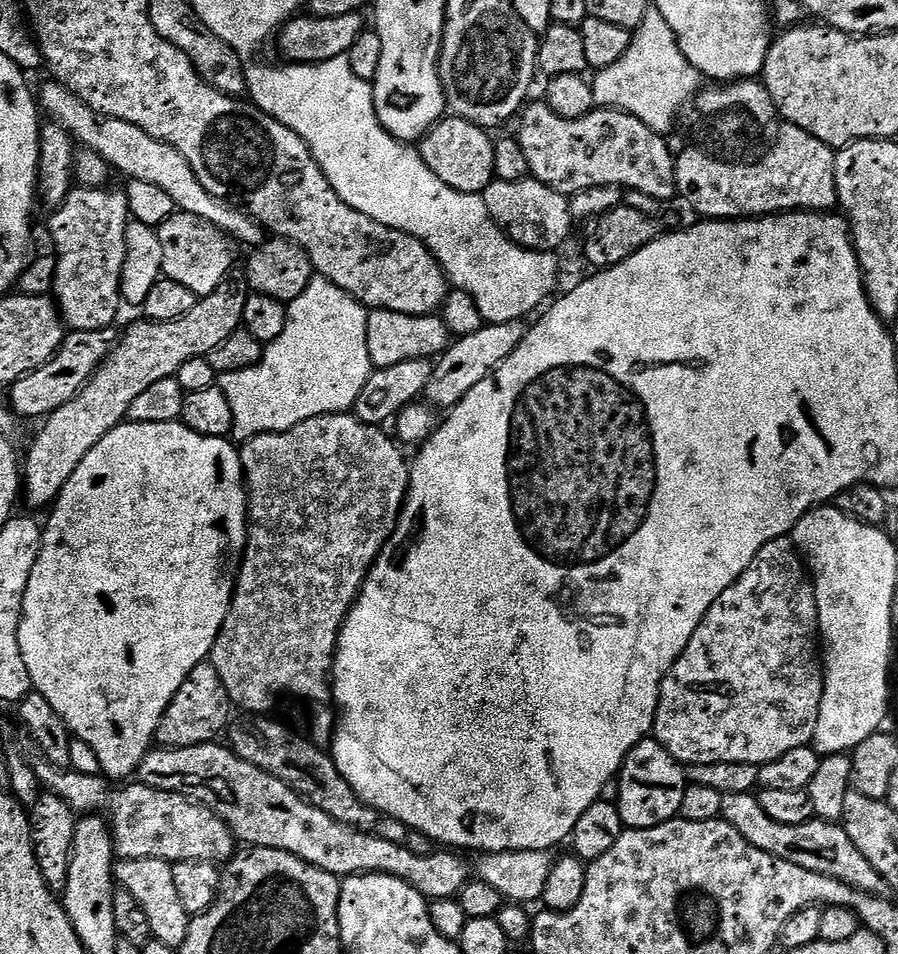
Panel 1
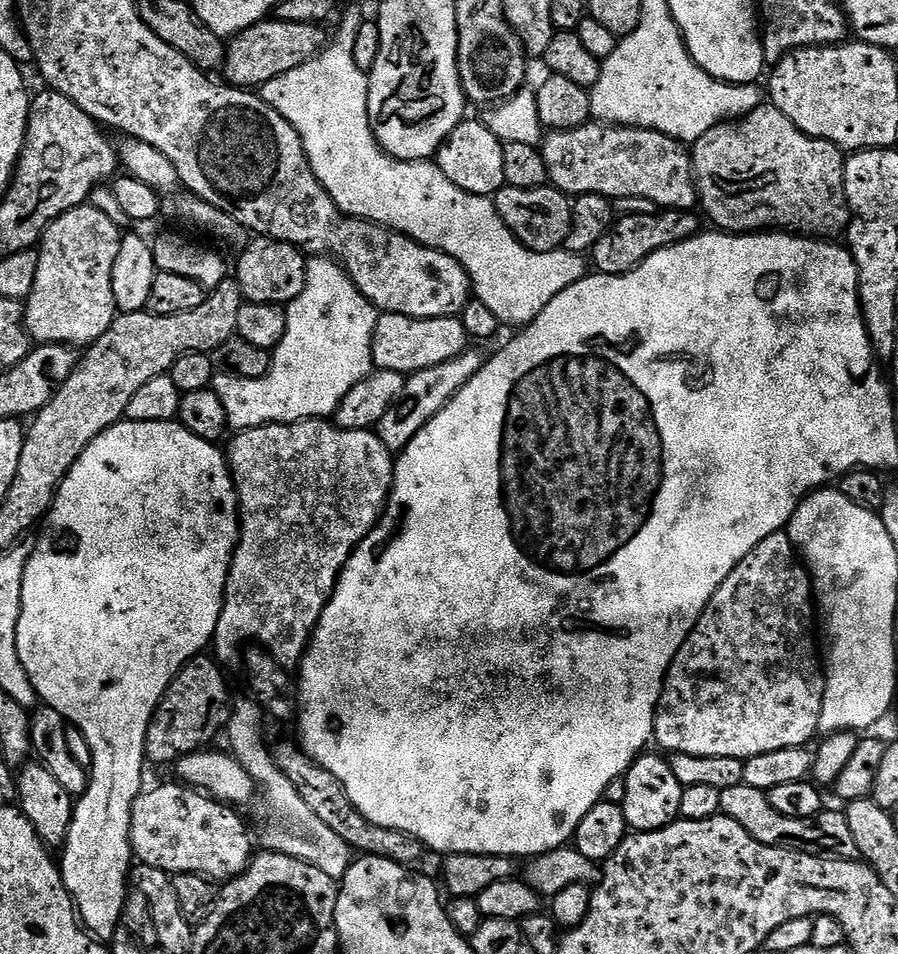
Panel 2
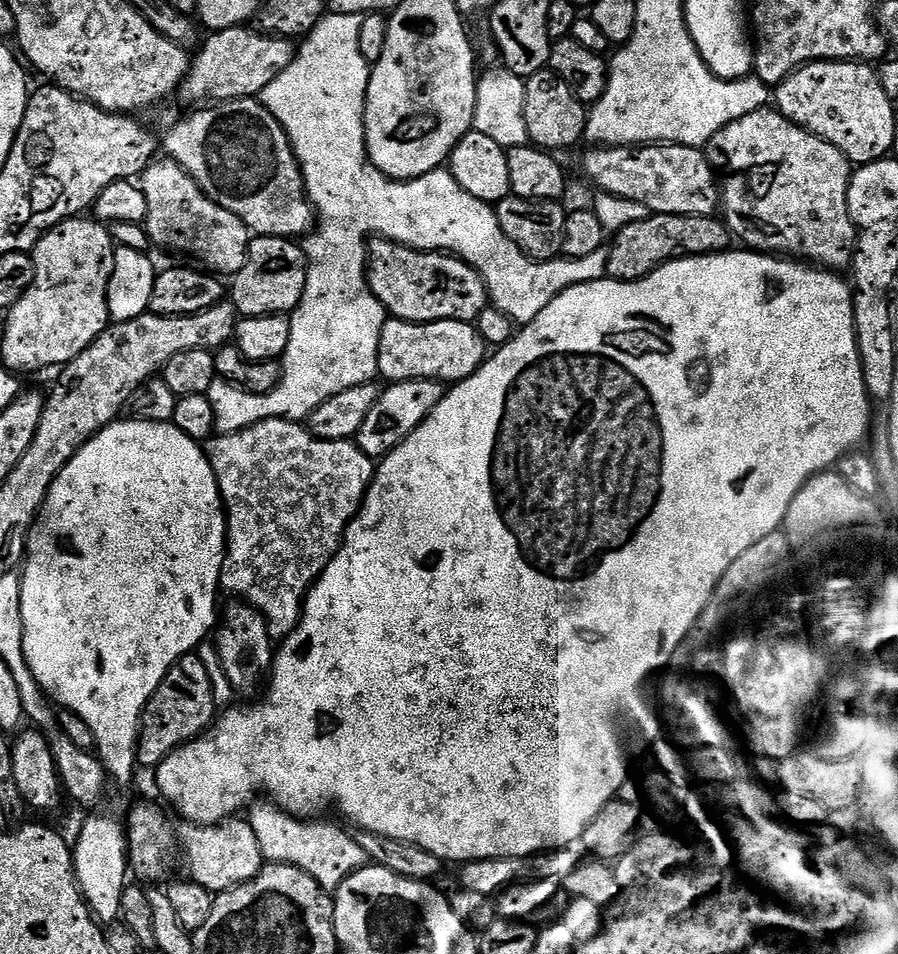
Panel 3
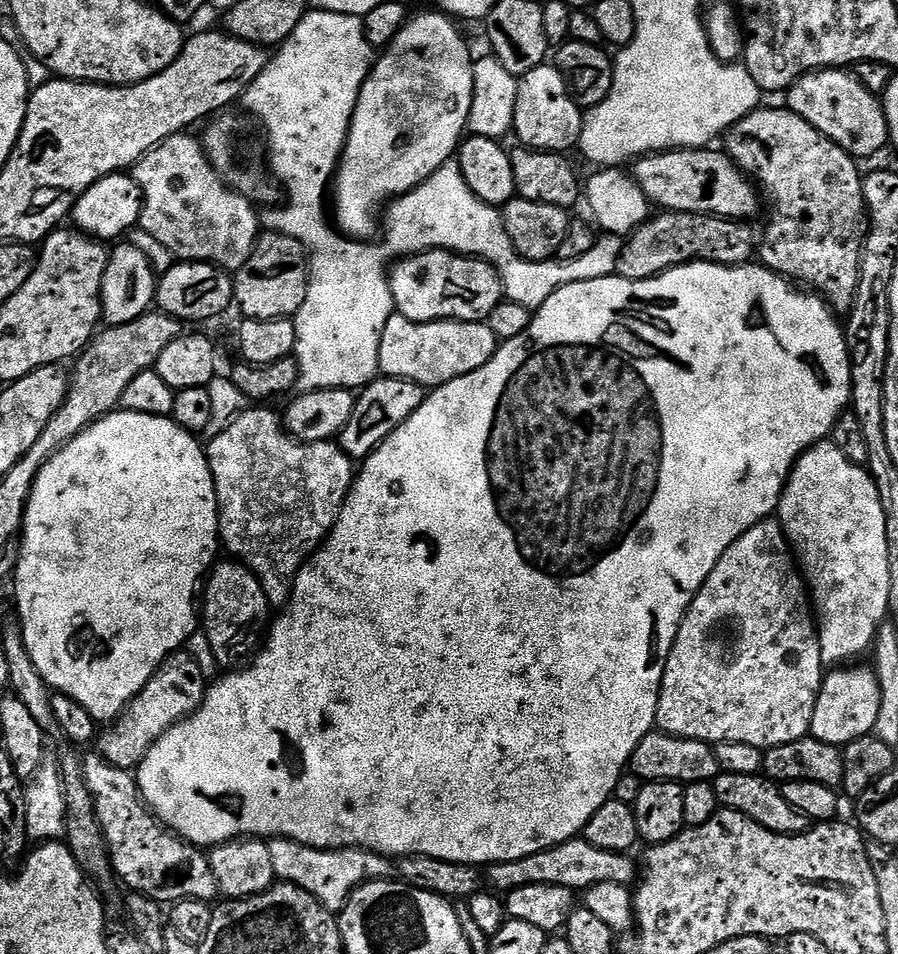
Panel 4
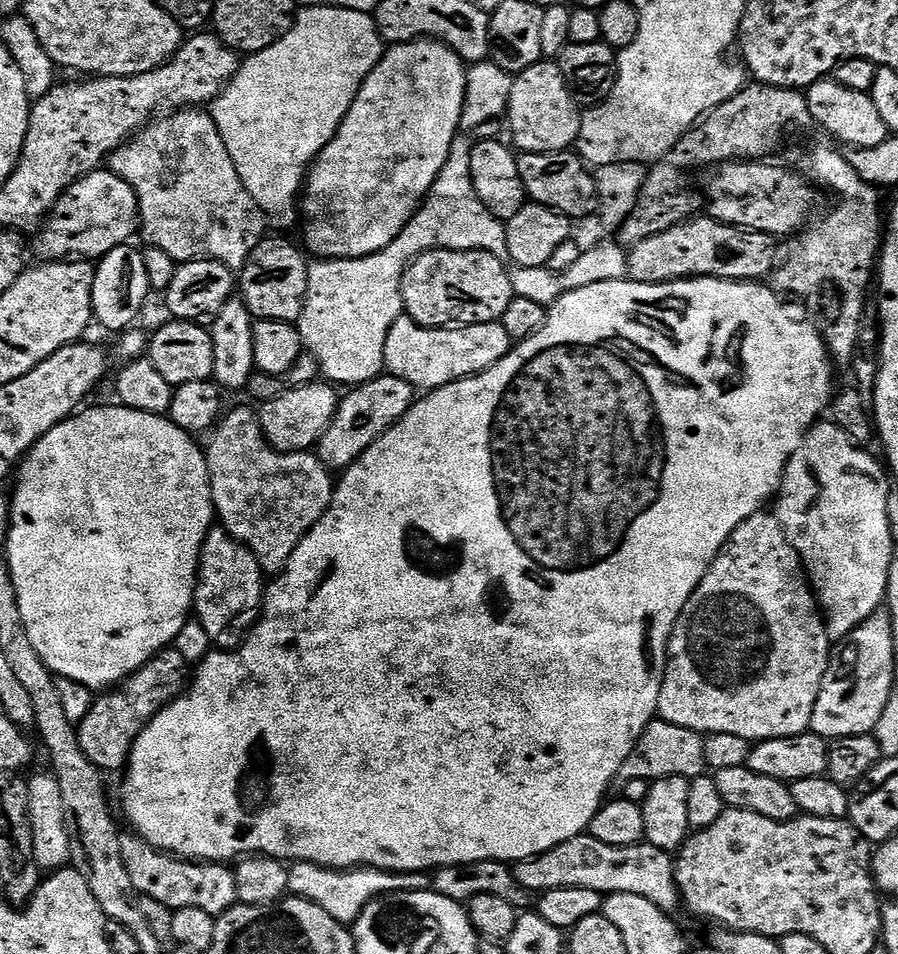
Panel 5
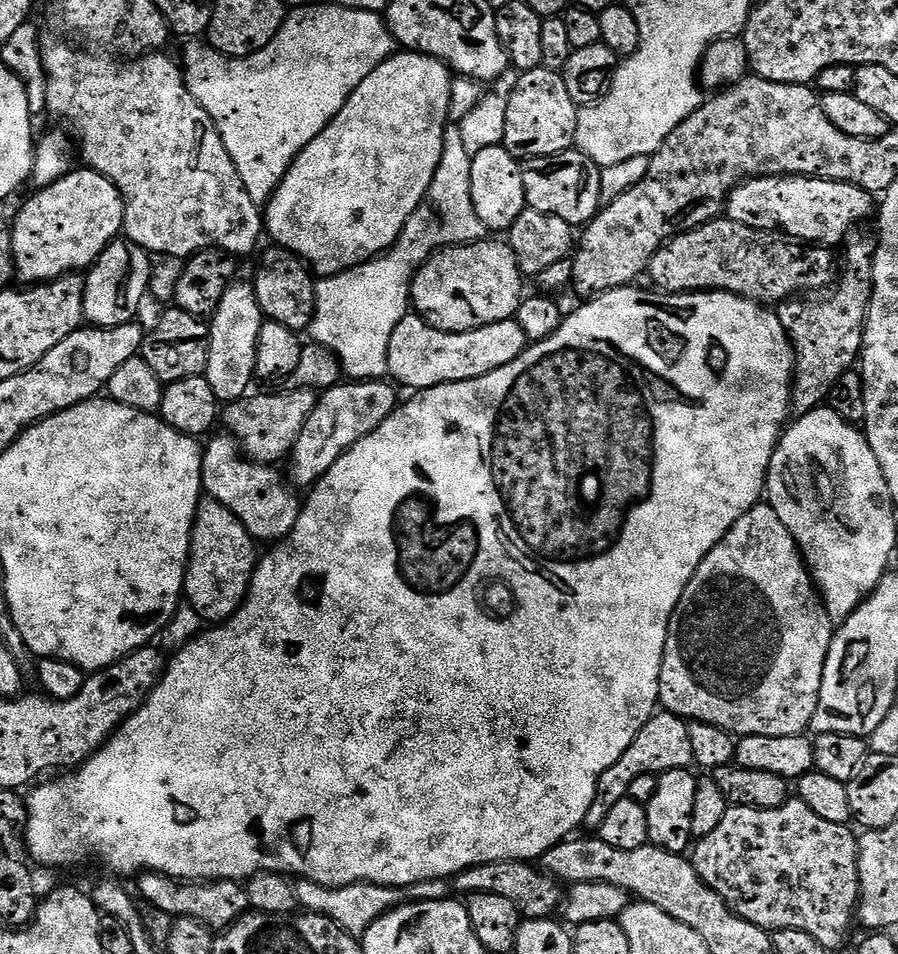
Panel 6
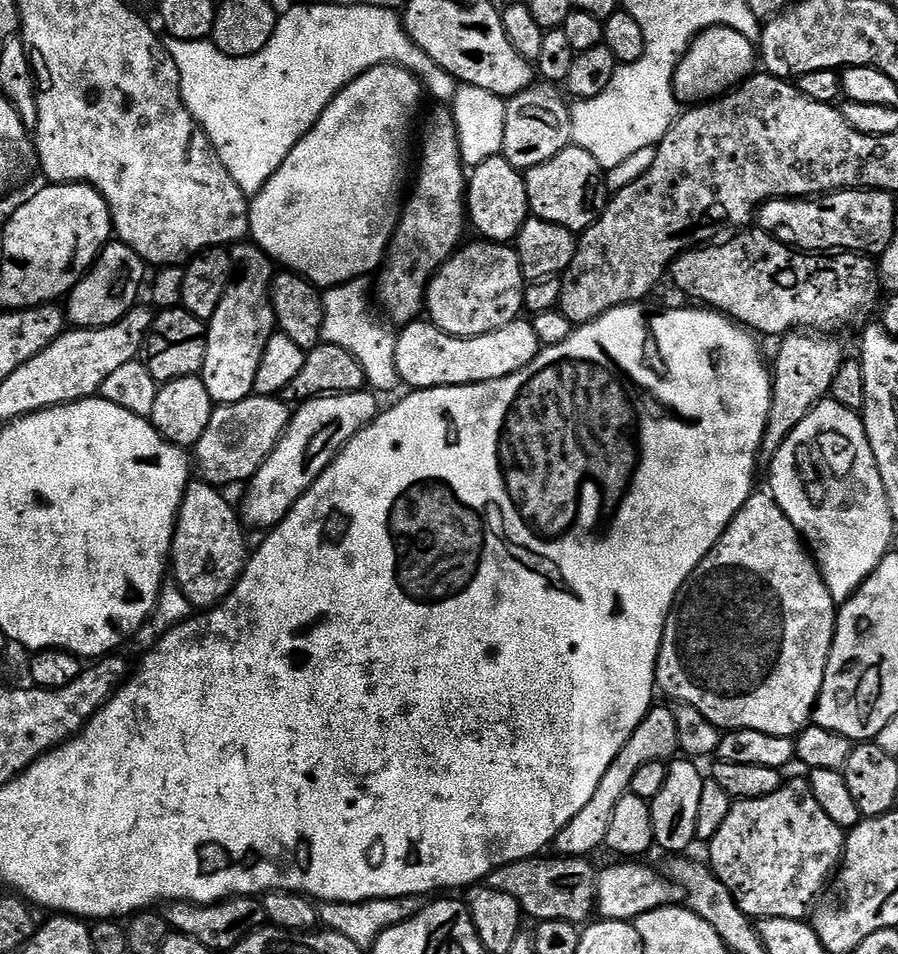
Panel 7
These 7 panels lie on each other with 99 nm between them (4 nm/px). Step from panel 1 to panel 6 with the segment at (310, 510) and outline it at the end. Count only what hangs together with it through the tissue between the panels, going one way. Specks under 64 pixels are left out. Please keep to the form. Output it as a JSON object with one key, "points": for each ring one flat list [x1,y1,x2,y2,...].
{"points":[[213,435,207,441,209,444,203,445,202,482,204,492,211,499,222,502,222,506,226,506,226,510,230,510,230,514,234,514,238,518,238,522,242,522,242,526,246,526,246,530,251,534,253,540,279,542,286,539,294,530,300,517,301,497,300,499,296,497,292,493,293,485,287,479,284,481,280,477,281,469,279,467,254,463,240,449,240,444,235,436,223,435]]}

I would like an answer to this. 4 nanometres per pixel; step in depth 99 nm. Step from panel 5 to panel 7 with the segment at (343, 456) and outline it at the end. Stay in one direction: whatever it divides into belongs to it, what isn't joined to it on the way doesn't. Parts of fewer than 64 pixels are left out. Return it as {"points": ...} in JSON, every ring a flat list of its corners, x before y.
{"points":[[365,390,336,392,333,396,315,396,313,400,303,401,293,411,292,420,286,426,278,446,274,446,270,458,262,462,258,474,247,485,248,497,242,507,243,519,263,530,271,530,280,524,294,502,298,502,305,490,326,471,345,444,376,419,378,407,375,398,371,391]]}

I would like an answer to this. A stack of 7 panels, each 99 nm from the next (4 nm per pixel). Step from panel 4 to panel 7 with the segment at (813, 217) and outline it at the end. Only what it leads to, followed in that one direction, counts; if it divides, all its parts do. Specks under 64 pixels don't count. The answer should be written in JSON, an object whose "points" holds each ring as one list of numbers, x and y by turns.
{"points":[[793,330,779,341,781,344,776,352,776,368,774,364,771,369,772,405,760,447,761,461,771,461,794,426,798,426,808,411,831,393,834,374,846,359,843,346,832,336,835,335,817,334,812,330]]}

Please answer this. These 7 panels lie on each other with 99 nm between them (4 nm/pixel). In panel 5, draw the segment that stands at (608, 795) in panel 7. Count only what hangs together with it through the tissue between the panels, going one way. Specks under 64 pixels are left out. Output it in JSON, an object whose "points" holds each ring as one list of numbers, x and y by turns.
{"points":[[662,719,651,720,646,730,638,738,634,750,630,750,630,758,622,762,619,779,624,784,635,780,661,780,662,778,686,778,688,781,705,775,709,771,706,762,704,736,694,730,686,730,686,726,674,726]]}

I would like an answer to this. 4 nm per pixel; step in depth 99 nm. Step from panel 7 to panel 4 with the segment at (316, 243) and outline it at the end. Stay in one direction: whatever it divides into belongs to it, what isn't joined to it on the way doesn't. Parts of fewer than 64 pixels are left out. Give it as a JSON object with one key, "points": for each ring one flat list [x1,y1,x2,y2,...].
{"points":[[439,11,420,12,416,17,405,19,404,25,400,27,400,33,395,36,391,44,379,53,378,59,373,63,372,71,367,73,364,78,364,84,358,94,356,109,350,122,348,131,348,141,344,143,344,155,340,158,340,166,336,170,334,177,334,196,336,192,336,212,334,208,334,224,339,231,353,240,371,241,372,236,381,231,382,228,382,206,389,202,405,196,413,188,417,188,426,178,430,178,436,173,446,161,453,159,457,155,458,149,462,143,462,137,465,135,468,119,470,118,470,102,474,98,474,55,468,49,466,41,460,37,460,32,455,28,453,17]]}

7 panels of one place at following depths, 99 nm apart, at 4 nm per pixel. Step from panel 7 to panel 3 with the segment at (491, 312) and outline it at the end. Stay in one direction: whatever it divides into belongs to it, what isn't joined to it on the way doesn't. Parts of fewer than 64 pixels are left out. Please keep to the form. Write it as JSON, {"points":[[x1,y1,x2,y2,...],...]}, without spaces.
{"points":[[372,238,368,242,368,284,372,292,383,302,387,315,397,320,412,320,415,324,429,324,435,320,475,321,489,303,488,288,480,273,459,256,442,252,419,252,400,244,397,240]]}

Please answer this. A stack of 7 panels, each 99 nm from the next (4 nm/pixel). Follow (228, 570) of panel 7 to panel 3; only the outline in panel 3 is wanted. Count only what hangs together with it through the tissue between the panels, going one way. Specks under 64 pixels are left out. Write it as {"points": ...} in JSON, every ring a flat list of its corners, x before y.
{"points":[[247,602,232,603,236,604,230,605,225,612,223,609,222,623,215,633,214,641,221,656,222,667,233,688,241,697,256,698,261,695,262,685,272,674,274,637,268,630,268,621,258,609]]}

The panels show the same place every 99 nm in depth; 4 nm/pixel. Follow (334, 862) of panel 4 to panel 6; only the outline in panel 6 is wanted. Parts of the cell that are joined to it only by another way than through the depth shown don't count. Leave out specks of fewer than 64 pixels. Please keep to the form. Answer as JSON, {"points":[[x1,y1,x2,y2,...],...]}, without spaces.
{"points":[[297,879,296,897,300,902,300,908,305,913,330,918,342,931,351,936,360,938,378,918,382,918,395,908,401,908,407,904,421,904,431,900,451,900,454,896,454,888,448,880,427,880,410,886,382,886,381,884,351,884,341,888,322,886,313,880]]}

